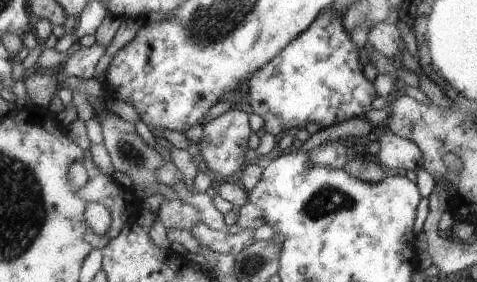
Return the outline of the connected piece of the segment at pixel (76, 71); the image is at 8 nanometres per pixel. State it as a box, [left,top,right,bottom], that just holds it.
[58,44,106,89]

